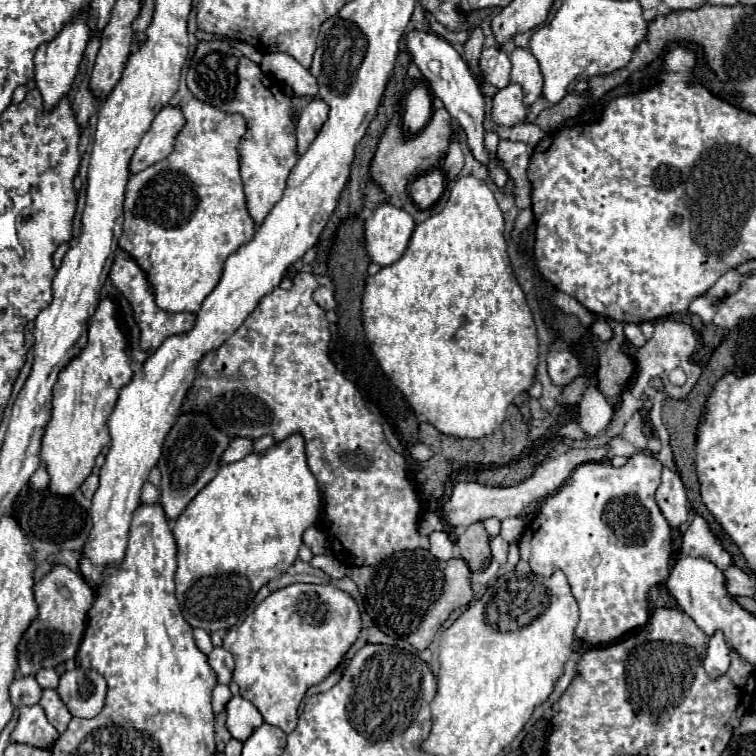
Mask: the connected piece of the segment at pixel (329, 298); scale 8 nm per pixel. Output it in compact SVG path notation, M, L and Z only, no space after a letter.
M318 287L314 291L314 301L324 309L324 311L334 311L336 309L336 301L334 301L334 291L326 289L326 287Z

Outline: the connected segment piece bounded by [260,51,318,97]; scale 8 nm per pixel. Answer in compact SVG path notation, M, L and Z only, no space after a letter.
M266 53L262 55L260 67L266 75L272 75L284 83L288 83L296 95L316 95L316 79L312 79L310 71L302 67L294 57L288 53Z

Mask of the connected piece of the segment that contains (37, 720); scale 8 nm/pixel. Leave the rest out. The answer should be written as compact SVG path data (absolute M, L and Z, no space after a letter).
M40 705L32 707L20 707L20 719L18 725L12 731L12 743L32 745L38 749L48 749L58 737L58 731L54 725L48 723L44 709Z

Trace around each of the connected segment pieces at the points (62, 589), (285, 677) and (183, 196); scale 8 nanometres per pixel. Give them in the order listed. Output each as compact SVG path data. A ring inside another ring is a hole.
M56 565L42 581L36 583L36 601L38 601L38 617L32 621L28 631L24 633L18 647L18 673L34 675L42 667L56 667L68 659L72 659L80 647L86 629L86 613L94 603L94 591L82 579L80 573L70 571L64 565Z
M294 583L270 593L252 615L224 635L224 649L236 659L240 695L256 705L266 723L292 733L298 705L312 685L324 681L342 661L362 629L354 599L334 585Z
M190 99L182 107L186 125L180 131L174 151L150 165L146 171L134 173L128 181L128 195L124 201L124 231L120 249L128 251L144 269L152 285L156 305L168 313L198 313L202 301L214 291L222 277L224 261L240 243L248 243L256 233L256 223L246 209L244 185L240 179L240 161L236 145L246 131L242 115L224 113L200 99Z

